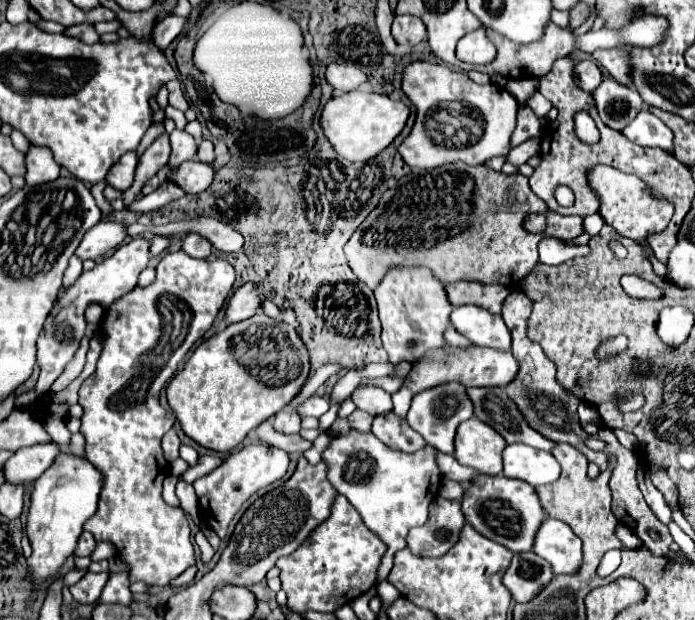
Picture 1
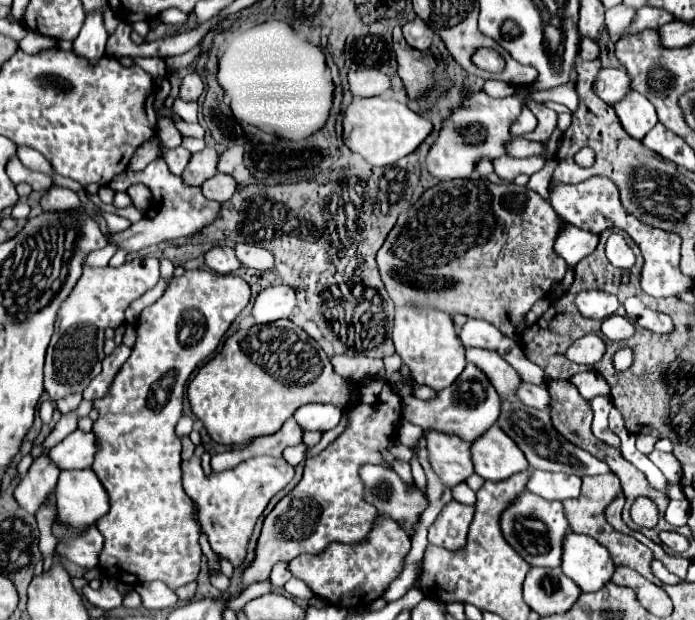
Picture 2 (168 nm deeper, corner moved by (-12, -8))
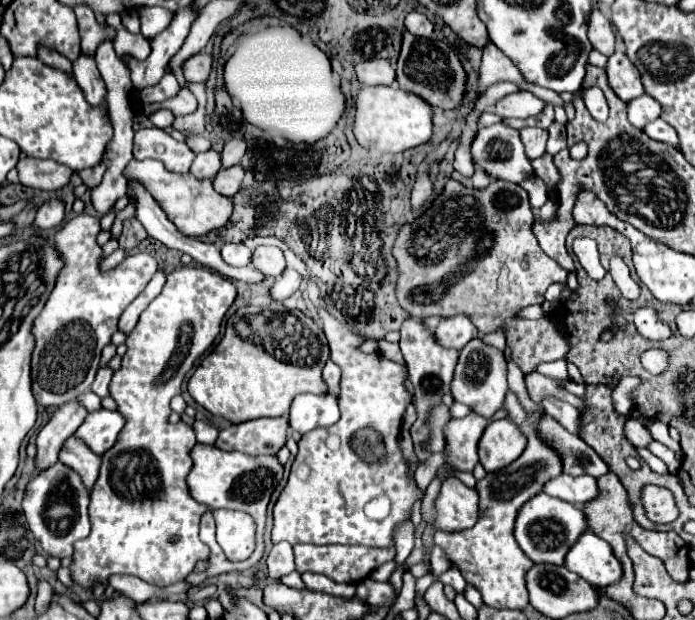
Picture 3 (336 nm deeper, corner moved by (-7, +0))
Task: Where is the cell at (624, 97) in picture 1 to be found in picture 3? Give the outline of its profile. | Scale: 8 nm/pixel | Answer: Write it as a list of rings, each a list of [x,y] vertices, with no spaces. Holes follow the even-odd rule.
[[[643,95],[643,97],[629,101],[627,109],[629,109],[629,121],[637,129],[643,129],[649,121],[655,121],[661,115],[661,105],[649,95]]]

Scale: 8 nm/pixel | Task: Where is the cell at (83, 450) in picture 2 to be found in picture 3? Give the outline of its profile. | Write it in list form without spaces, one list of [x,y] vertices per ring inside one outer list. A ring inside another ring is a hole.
[[[99,409],[89,413],[85,423],[77,429],[77,437],[83,439],[97,455],[103,455],[115,441],[119,431],[123,429],[123,415],[119,411],[107,411]]]

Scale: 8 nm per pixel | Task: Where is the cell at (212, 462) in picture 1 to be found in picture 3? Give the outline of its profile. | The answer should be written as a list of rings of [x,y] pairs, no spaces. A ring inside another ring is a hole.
[[[267,417],[235,423],[223,429],[215,447],[223,451],[241,451],[247,455],[277,455],[287,441],[289,421],[285,417]]]

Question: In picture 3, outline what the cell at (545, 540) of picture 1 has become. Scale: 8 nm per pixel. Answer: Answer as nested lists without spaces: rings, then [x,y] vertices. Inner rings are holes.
[[[585,531],[575,547],[571,547],[565,557],[565,567],[599,589],[623,577],[621,561],[613,555],[613,549],[591,531]]]

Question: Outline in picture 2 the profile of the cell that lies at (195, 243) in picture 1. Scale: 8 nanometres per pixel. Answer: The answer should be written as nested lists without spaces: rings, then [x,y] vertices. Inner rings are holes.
[[[212,247],[204,255],[204,263],[216,273],[234,273],[240,267],[240,261],[236,259],[232,247]]]

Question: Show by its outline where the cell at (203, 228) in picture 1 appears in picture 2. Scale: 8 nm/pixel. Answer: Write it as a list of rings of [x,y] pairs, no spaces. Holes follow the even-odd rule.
[[[240,243],[234,247],[234,251],[236,251],[236,257],[240,259],[240,263],[246,267],[254,267],[254,269],[272,269],[274,267],[272,253],[258,245]]]

